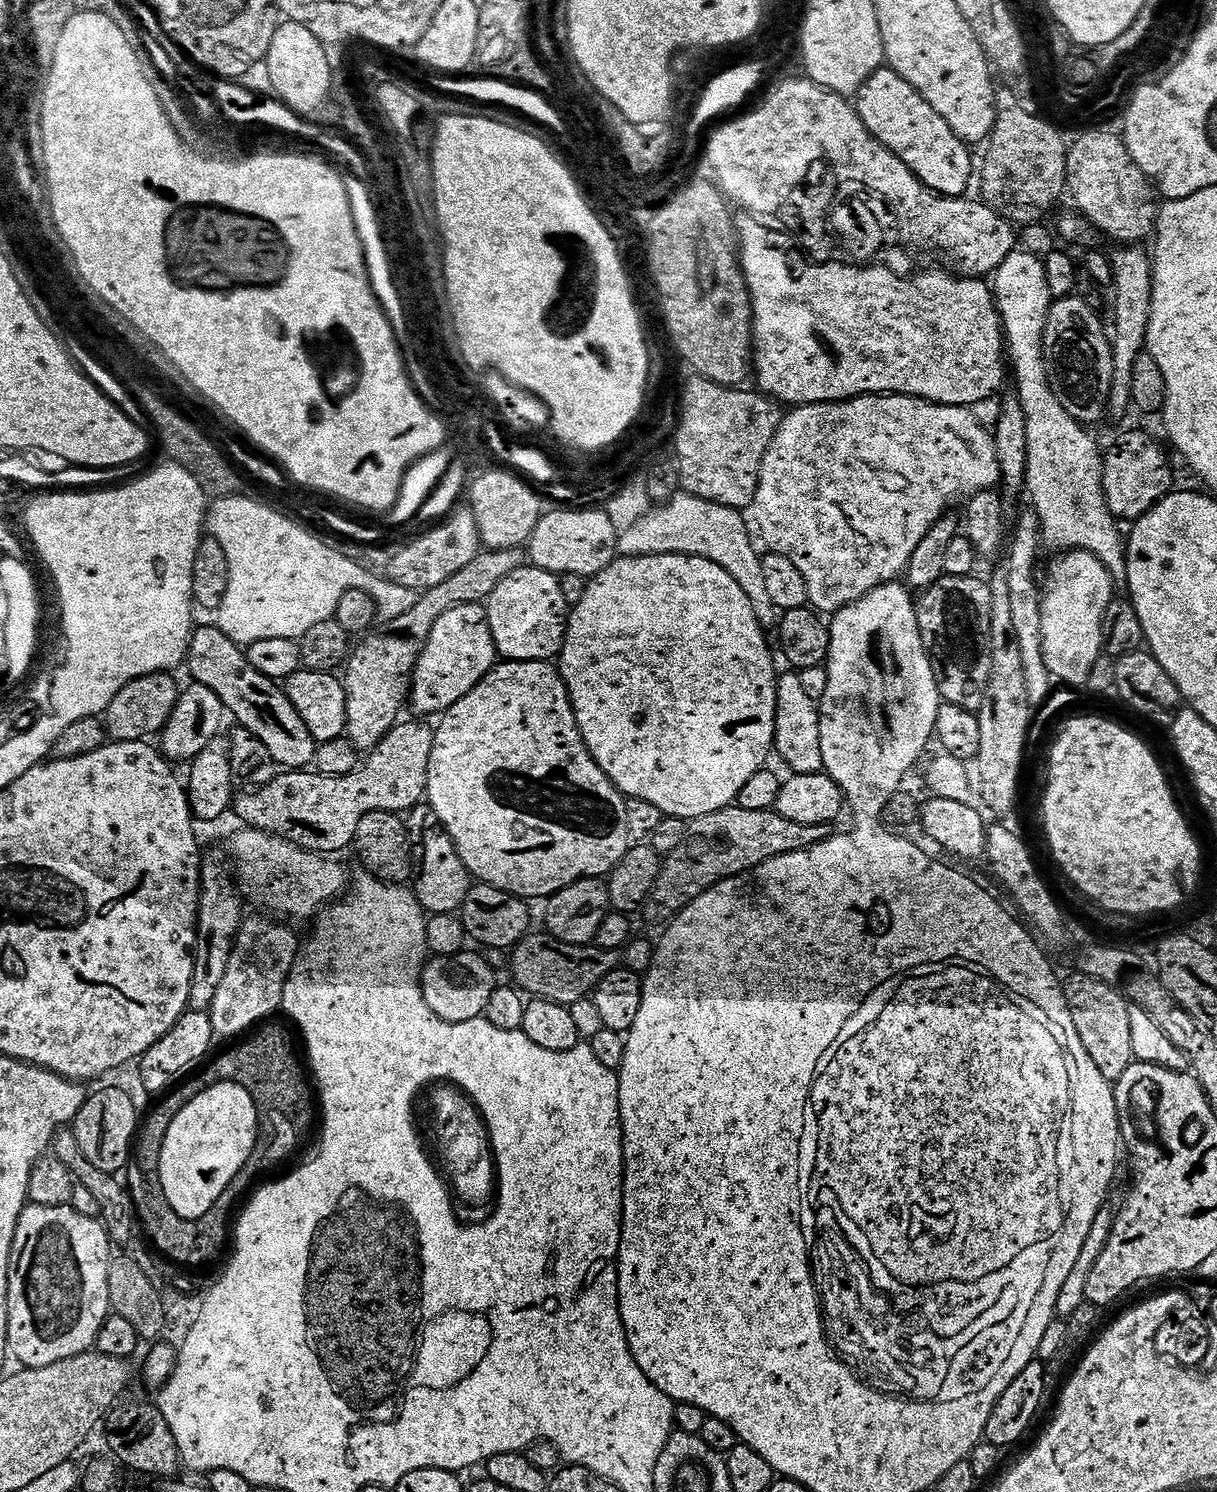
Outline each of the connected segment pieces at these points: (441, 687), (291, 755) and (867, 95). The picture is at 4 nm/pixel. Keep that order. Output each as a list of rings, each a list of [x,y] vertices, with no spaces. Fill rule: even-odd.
[[[479,603],[459,604],[437,618],[429,640],[425,644],[416,668],[412,672],[410,704],[424,718],[435,717],[453,708],[469,692],[475,690],[489,675],[488,671],[498,661],[496,643],[486,619],[486,612]]]
[[[208,626],[193,635],[188,650],[186,668],[192,671],[191,679],[195,683],[206,686],[211,692],[219,694],[221,704],[225,704],[232,710],[239,723],[247,728],[256,739],[264,743],[264,748],[268,751],[273,765],[281,764],[284,767],[281,769],[284,770],[304,770],[315,761],[318,745],[310,734],[306,722],[298,714],[298,710],[292,706],[287,695],[281,689],[280,692],[276,689],[279,687],[268,679],[266,674],[260,673],[250,664],[245,653],[230,638],[226,638],[219,627]]]
[[[882,66],[872,73],[861,86],[854,107],[864,125],[926,186],[953,198],[963,197],[968,192],[968,168],[955,164],[962,148],[961,141],[954,130],[946,126],[946,118],[942,118],[910,82],[903,80],[895,68]]]

